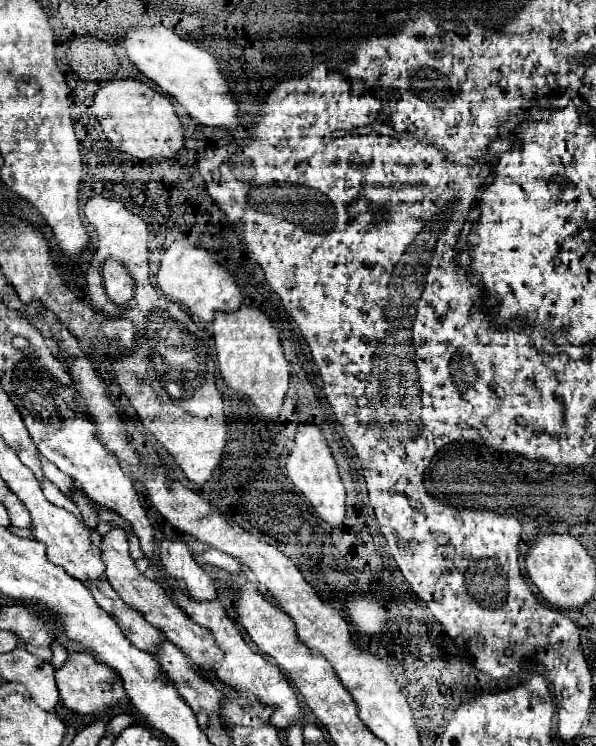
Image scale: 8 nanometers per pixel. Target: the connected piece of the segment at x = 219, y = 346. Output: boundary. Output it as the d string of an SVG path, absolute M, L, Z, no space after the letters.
M241 305L235 313L217 313L215 315L213 337L215 337L219 371L221 371L221 377L223 377L225 385L235 389L237 393L249 397L251 403L263 413L269 411L269 413L275 415L277 411L281 411L283 409L283 399L285 399L285 393L287 393L287 387L289 387L289 365L287 365L287 359L283 355L283 347L279 343L279 333L271 325L271 319L255 307Z

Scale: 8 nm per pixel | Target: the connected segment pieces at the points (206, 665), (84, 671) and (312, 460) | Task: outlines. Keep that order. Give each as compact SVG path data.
M113 527L107 535L101 537L99 549L101 549L101 561L105 563L105 577L111 583L111 587L119 593L119 597L123 601L127 601L131 607L135 607L137 611L141 611L151 625L155 625L159 631L163 631L165 637L173 645L177 645L195 663L195 667L199 667L203 671L211 671L211 665L215 665L215 661L223 659L223 651L215 643L215 637L211 637L211 633L207 633L207 629L199 629L199 625L195 625L195 621L189 621L189 617L181 609L177 609L177 605L173 603L173 599L167 595L165 587L159 581L151 581L143 573L137 571L135 561L129 555L127 533L121 527Z
M71 653L61 669L55 671L57 689L63 699L63 705L75 711L81 717L99 715L99 713L117 713L129 709L129 697L123 689L123 681L115 669L97 661L91 653Z
M301 425L295 437L295 447L287 459L287 473L289 479L293 479L293 485L297 489L301 489L301 493L311 501L313 509L319 513L319 517L337 527L343 523L343 515L345 515L345 491L343 491L343 483L337 471L337 463L327 447L325 437L321 435L321 431L315 425Z

